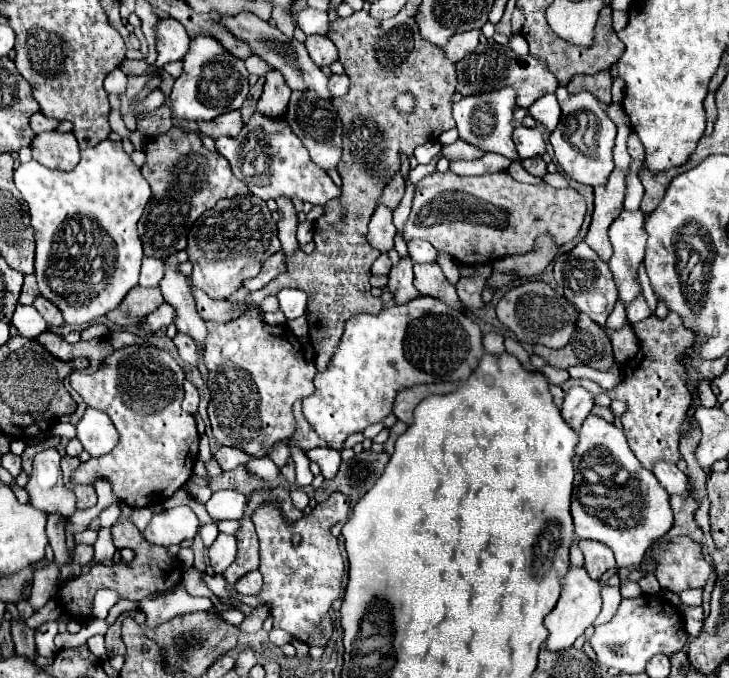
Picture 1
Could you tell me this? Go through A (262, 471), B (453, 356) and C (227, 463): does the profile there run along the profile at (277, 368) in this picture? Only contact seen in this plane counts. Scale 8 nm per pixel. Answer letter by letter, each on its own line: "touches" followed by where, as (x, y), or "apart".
A: touches (259, 457)
B: touches (313, 386)
C: touches (237, 448)

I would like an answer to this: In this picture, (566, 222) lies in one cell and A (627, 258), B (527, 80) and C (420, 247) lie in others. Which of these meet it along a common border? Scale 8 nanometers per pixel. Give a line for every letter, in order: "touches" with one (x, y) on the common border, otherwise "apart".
A: apart
B: apart
C: touches (426, 241)

